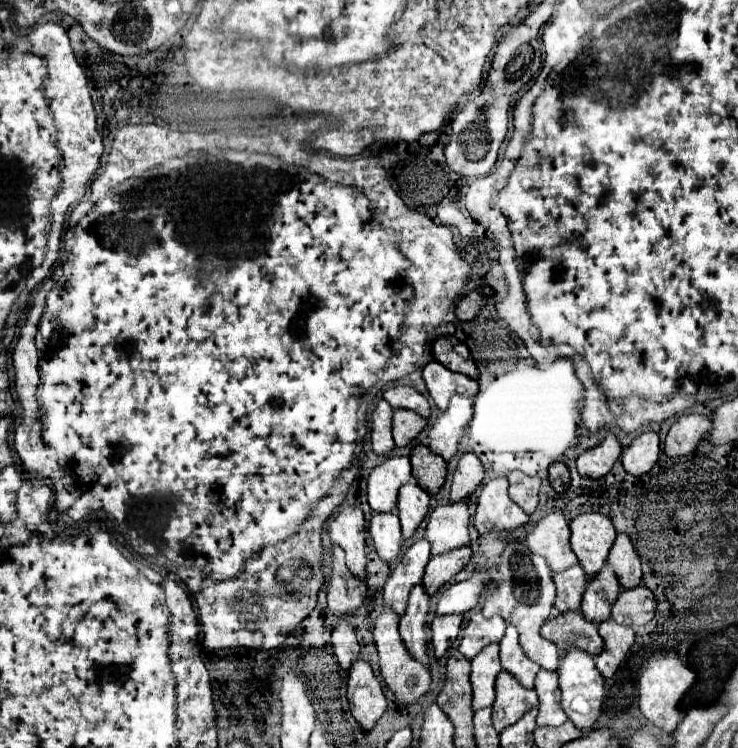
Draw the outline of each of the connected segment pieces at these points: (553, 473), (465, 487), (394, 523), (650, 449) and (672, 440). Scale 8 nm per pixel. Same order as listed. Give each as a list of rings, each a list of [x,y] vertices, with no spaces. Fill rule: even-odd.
[[[555,462],[549,466],[549,480],[557,492],[563,492],[569,484],[569,468],[563,462]]]
[[[465,452],[459,458],[459,464],[453,474],[451,500],[465,500],[483,480],[483,466],[473,452]]]
[[[375,512],[369,522],[369,532],[377,554],[385,562],[393,562],[401,550],[401,526],[395,512]]]
[[[647,430],[643,434],[639,434],[625,450],[621,456],[623,468],[633,474],[633,476],[641,476],[645,472],[649,472],[659,456],[659,434],[653,430]]]
[[[685,414],[669,430],[665,438],[667,456],[685,456],[695,450],[703,434],[711,428],[711,420],[705,414]]]

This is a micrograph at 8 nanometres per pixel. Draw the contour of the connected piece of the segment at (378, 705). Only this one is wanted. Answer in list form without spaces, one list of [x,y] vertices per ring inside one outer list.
[[[357,658],[349,670],[347,684],[349,708],[363,730],[373,728],[373,724],[383,716],[387,700],[381,692],[381,684],[373,674],[373,668],[363,658]]]

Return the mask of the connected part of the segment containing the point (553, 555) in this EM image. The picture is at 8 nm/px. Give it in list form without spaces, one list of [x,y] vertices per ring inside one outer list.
[[[553,510],[527,532],[527,546],[531,552],[545,556],[551,570],[557,572],[577,562],[577,556],[569,546],[569,536],[571,532],[565,514]]]

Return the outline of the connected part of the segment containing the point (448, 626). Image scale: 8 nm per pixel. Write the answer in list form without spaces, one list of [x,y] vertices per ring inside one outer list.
[[[437,616],[431,622],[429,628],[431,628],[431,644],[433,644],[435,658],[441,658],[445,650],[451,646],[451,642],[457,638],[461,622],[463,622],[463,616],[447,616],[447,618]]]

